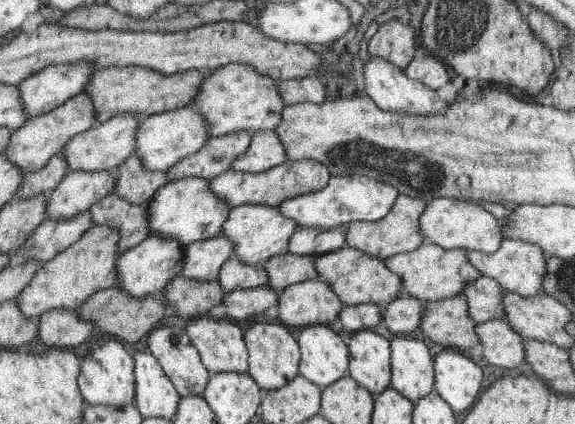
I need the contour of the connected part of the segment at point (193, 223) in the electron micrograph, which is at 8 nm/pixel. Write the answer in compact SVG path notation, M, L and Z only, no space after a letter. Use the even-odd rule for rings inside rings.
M199 177L180 178L169 181L148 203L150 235L178 240L182 247L194 242L216 238L232 210L225 199L219 198L207 179Z

